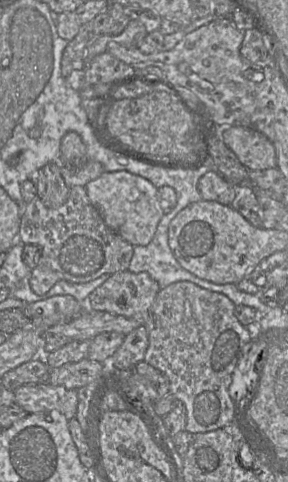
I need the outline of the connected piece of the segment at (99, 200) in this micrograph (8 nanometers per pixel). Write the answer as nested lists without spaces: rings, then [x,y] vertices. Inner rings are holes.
[[[104,171],[97,179],[87,183],[85,189],[91,204],[98,210],[109,229],[133,246],[146,246],[152,241],[164,213],[158,200],[158,188],[151,182],[127,171]]]

